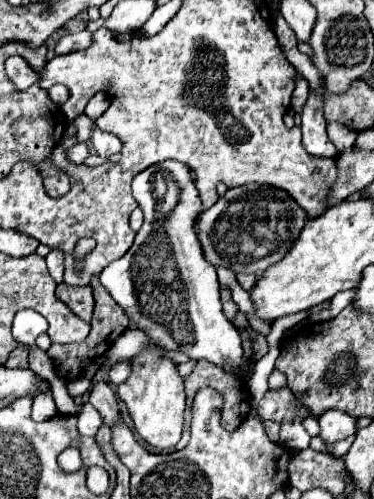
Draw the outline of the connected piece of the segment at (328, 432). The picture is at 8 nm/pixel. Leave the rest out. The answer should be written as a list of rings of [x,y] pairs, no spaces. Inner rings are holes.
[[[327,410],[325,414],[321,414],[319,418],[319,426],[321,426],[321,432],[319,432],[319,438],[331,446],[335,444],[337,440],[343,440],[351,434],[355,434],[355,420],[345,414],[345,412],[339,412],[339,410]]]

